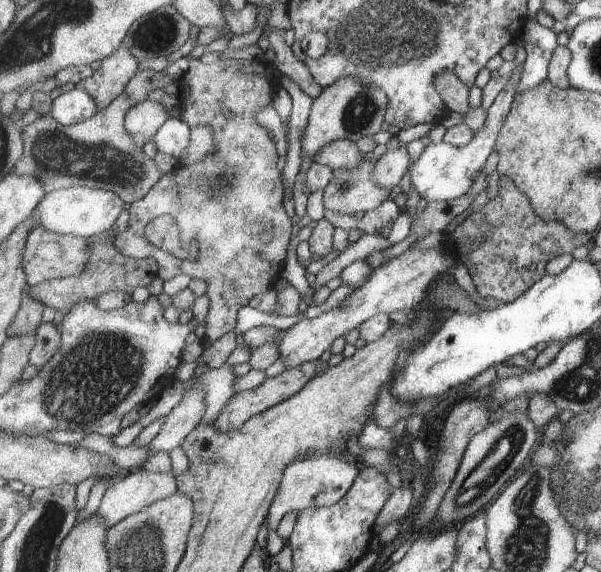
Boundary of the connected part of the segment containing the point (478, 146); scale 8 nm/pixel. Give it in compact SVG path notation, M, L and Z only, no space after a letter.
M517 66L511 81L507 87L497 96L495 103L488 109L488 118L485 127L476 132L476 136L465 146L454 146L445 141L430 143L409 168L409 175L413 187L421 193L421 196L429 202L455 201L469 194L473 189L473 183L483 171L487 159L495 151L497 138L505 127L505 121L513 109L516 100L517 87L523 77L524 66Z

